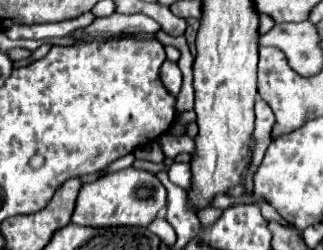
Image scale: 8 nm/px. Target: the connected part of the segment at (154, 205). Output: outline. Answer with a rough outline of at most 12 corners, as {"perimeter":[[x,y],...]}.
{"perimeter":[[138,168],[84,184],[72,222],[148,226],[162,182]]}

